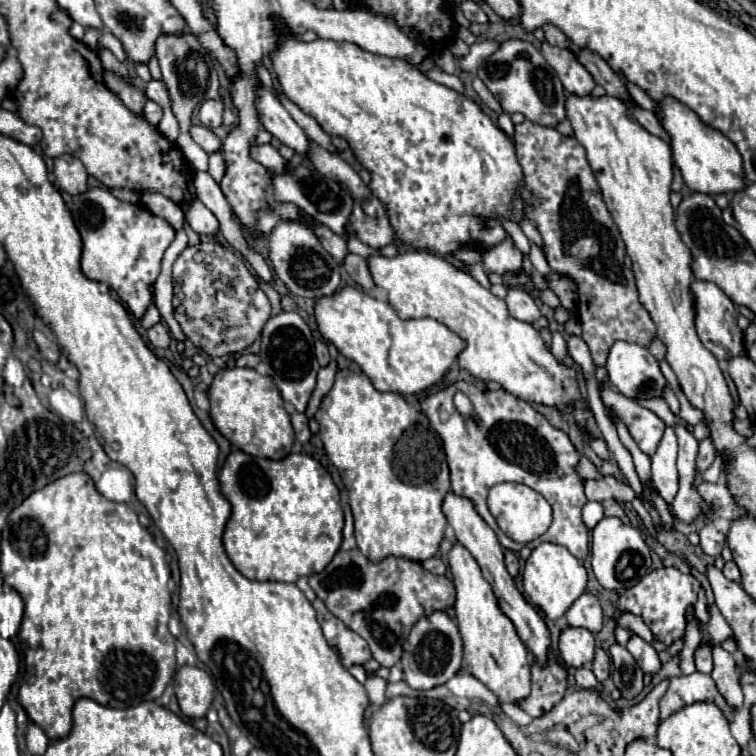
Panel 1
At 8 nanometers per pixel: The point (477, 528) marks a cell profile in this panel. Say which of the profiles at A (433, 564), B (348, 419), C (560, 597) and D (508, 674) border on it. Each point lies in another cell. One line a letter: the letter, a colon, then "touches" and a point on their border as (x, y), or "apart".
A: apart
B: touches (442, 507)
C: touches (528, 600)
D: touches (496, 599)

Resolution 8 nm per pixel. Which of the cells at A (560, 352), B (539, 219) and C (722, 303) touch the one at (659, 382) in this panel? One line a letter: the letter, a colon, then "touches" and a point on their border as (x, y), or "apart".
A: apart
B: touches (626, 341)
C: apart

